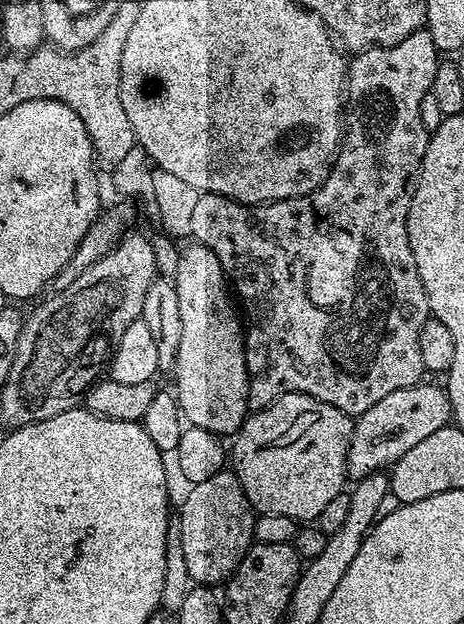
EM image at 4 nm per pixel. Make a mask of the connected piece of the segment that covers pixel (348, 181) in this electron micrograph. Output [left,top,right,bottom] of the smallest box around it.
[190,28,441,416]

